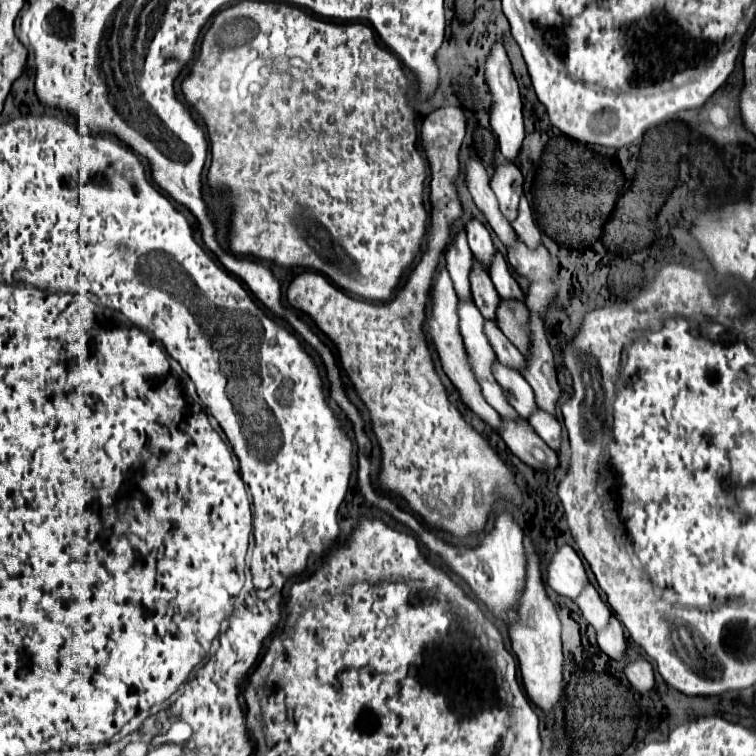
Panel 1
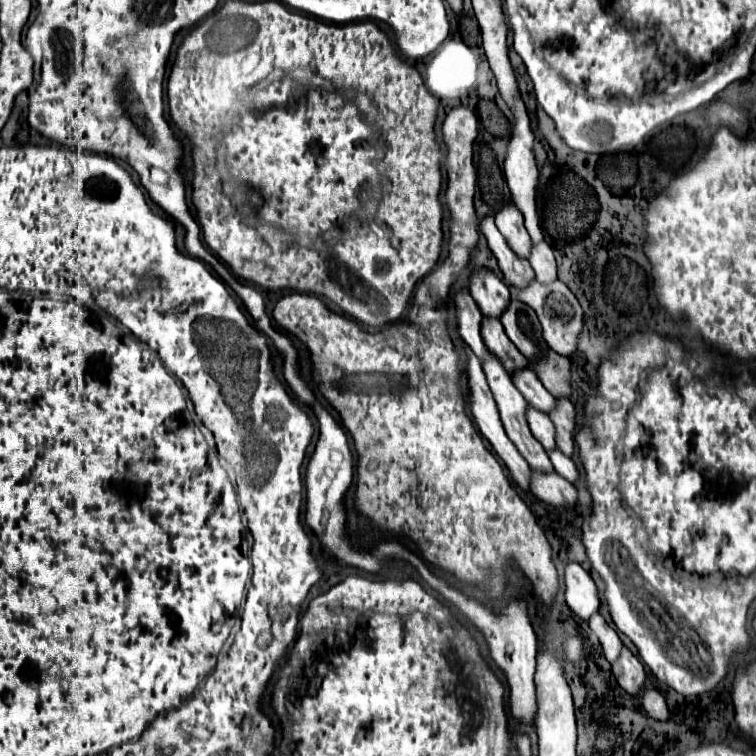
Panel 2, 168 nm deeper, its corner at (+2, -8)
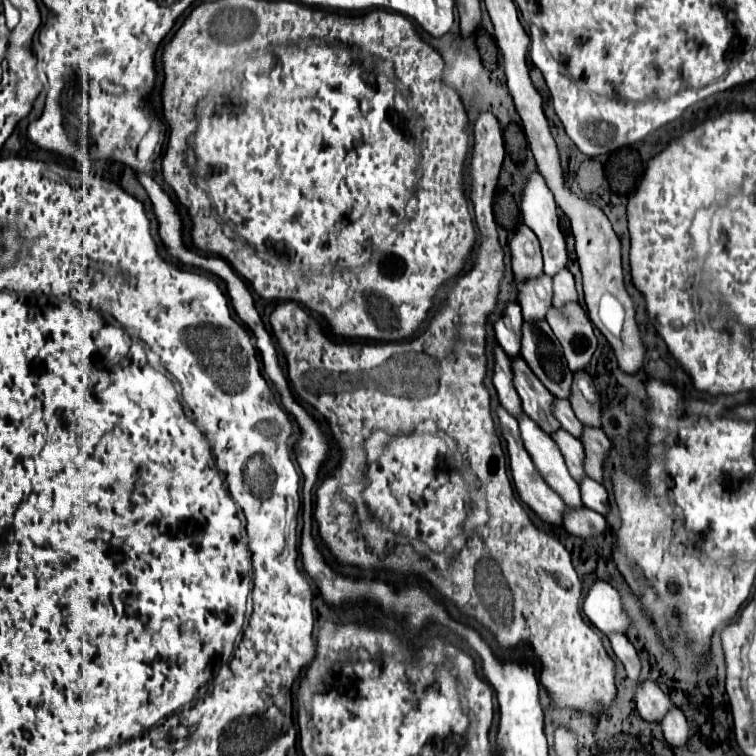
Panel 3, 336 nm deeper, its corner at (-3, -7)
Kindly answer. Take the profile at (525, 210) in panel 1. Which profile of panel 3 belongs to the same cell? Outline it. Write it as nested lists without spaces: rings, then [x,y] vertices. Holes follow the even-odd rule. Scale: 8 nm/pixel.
[[[562,268],[558,274],[552,276],[552,284],[554,284],[554,296],[552,296],[554,306],[562,306],[568,300],[578,300],[574,288],[574,276],[566,268]]]

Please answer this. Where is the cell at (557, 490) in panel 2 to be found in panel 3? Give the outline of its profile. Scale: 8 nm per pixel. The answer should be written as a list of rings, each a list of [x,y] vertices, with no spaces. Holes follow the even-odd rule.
[[[582,506],[582,508],[568,508],[564,514],[564,528],[580,538],[594,538],[606,530],[606,520],[602,514]]]

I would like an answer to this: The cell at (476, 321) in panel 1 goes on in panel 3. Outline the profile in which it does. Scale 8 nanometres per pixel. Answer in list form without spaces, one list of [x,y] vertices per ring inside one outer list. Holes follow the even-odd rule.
[[[526,412],[520,414],[518,424],[524,448],[528,450],[536,470],[546,480],[546,484],[554,488],[564,502],[570,502],[570,506],[582,506],[578,482],[566,470],[566,464],[562,462],[562,454],[558,446],[554,446],[554,440]]]

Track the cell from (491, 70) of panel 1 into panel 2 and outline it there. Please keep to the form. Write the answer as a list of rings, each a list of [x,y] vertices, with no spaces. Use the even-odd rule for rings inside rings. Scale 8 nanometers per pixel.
[[[517,101],[517,105],[515,105],[515,119],[517,119],[517,123],[513,125],[513,133],[511,133],[509,147],[507,147],[507,157],[505,157],[505,179],[507,179],[507,185],[511,189],[511,201],[523,213],[525,227],[527,227],[533,243],[539,243],[539,241],[545,239],[545,233],[543,233],[543,227],[541,227],[541,219],[539,219],[539,211],[537,211],[539,169],[537,169],[535,153],[533,153],[535,137],[533,137],[533,131],[531,131],[531,121],[527,117],[523,101]]]

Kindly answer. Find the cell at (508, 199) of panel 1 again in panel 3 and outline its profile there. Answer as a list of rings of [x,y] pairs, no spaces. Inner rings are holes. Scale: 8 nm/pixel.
[[[518,226],[510,236],[510,254],[512,270],[516,280],[532,278],[542,274],[542,254],[536,234],[528,226]]]

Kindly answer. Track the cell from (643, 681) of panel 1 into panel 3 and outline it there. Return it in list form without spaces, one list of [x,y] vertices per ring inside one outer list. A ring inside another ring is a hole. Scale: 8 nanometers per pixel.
[[[678,706],[670,708],[668,714],[662,718],[662,732],[668,744],[672,746],[684,746],[688,740],[688,722]]]

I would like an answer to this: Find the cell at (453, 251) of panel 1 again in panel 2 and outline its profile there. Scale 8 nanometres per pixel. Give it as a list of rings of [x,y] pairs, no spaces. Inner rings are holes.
[[[459,291],[455,295],[455,305],[457,305],[457,317],[459,317],[459,333],[483,365],[489,355],[489,349],[485,347],[485,341],[481,337],[481,321],[483,321],[481,311],[467,291]]]

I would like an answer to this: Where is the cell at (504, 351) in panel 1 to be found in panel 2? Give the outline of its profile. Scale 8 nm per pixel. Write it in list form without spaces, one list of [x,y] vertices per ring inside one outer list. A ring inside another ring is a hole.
[[[531,369],[515,371],[513,383],[523,393],[523,397],[529,401],[529,405],[537,407],[537,411],[545,411],[545,413],[553,411],[555,397],[543,387],[543,383],[537,379],[537,375],[533,375]]]

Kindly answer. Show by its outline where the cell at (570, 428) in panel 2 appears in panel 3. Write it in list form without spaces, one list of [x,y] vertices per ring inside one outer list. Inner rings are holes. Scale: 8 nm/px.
[[[584,426],[584,432],[580,436],[580,442],[584,446],[584,470],[590,478],[602,482],[602,462],[610,450],[610,440],[602,432],[602,428],[596,426]]]

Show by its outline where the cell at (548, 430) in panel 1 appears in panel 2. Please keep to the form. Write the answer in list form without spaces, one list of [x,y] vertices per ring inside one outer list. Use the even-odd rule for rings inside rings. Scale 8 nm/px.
[[[559,449],[551,451],[551,453],[549,453],[549,457],[551,457],[551,463],[553,463],[555,471],[557,471],[557,473],[561,473],[561,475],[565,475],[565,479],[569,479],[569,483],[573,483],[573,485],[575,485],[575,483],[579,481],[579,471],[577,471],[575,463],[573,463],[569,457],[565,457]]]

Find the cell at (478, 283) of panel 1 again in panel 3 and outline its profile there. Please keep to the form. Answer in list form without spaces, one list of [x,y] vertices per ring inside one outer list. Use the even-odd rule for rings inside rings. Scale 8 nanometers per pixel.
[[[512,358],[512,372],[514,372],[514,388],[522,400],[522,408],[542,430],[550,434],[550,430],[558,430],[558,420],[550,414],[550,398],[552,394],[542,386],[530,366],[520,358]]]

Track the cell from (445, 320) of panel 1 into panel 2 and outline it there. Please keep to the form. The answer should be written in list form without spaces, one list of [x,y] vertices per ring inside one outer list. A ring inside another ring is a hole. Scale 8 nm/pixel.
[[[467,347],[467,357],[469,357],[469,363],[467,363],[467,369],[469,369],[469,389],[471,389],[471,413],[475,417],[475,423],[481,431],[481,435],[491,443],[491,447],[495,449],[495,453],[503,459],[503,463],[507,465],[513,481],[523,489],[523,491],[529,491],[529,471],[531,467],[527,465],[527,461],[521,457],[521,453],[517,451],[517,447],[509,441],[505,429],[503,429],[503,423],[501,423],[501,417],[499,417],[499,411],[497,411],[497,405],[495,405],[495,399],[493,399],[493,393],[489,391],[489,385],[487,385],[487,379],[485,379],[485,373],[481,369],[481,363],[479,359],[473,355],[473,351]]]

